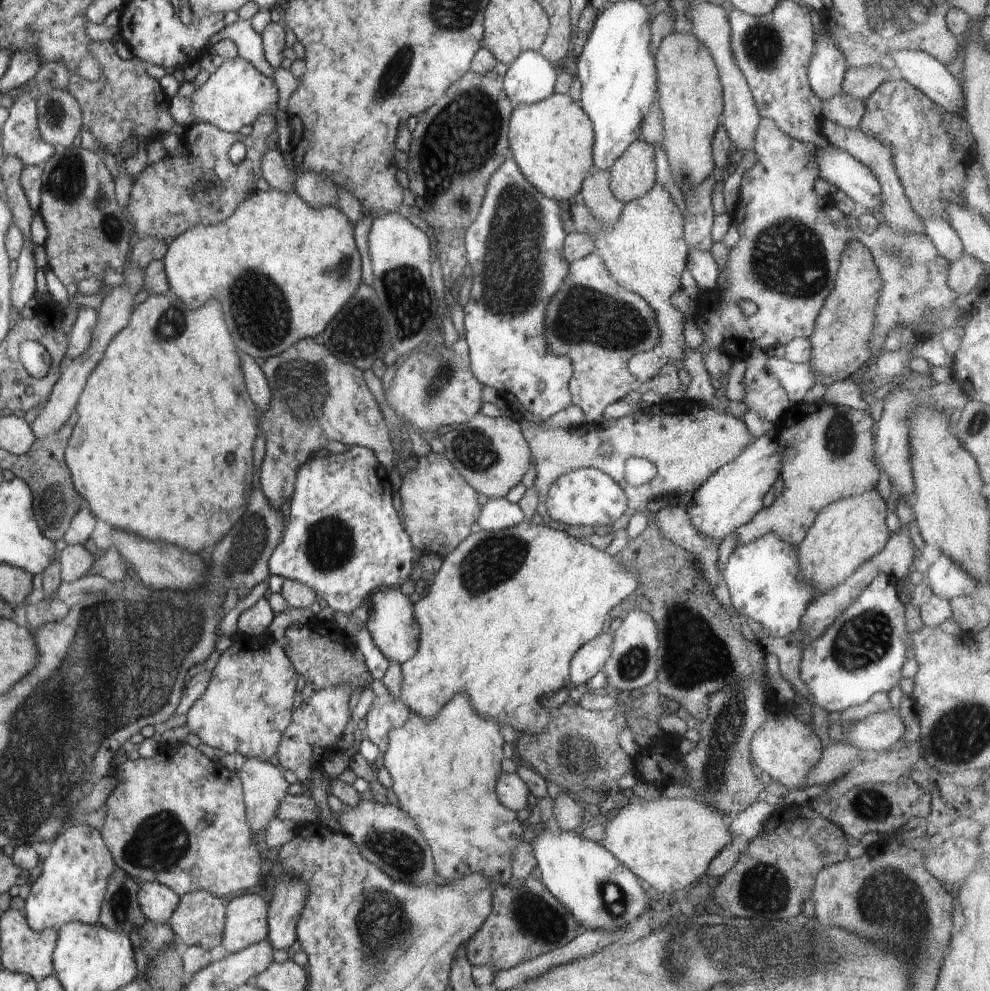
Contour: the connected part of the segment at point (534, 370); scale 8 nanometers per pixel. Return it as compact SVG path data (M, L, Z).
M513 158L505 160L504 164L501 164L500 168L492 174L487 184L478 216L469 226L465 234L466 254L472 267L471 277L473 279L470 300L468 300L466 306L463 307L464 338L467 342L471 362L470 368L476 380L480 381L480 384L496 388L502 397L506 396L506 394L514 396L514 400L517 402L518 414L520 417L522 416L524 421L534 421L535 423L545 422L551 416L568 408L568 406L572 404L569 389L569 382L573 375L572 362L570 362L568 358L564 358L564 356L552 356L552 352L548 352L544 324L548 302L552 300L552 297L556 294L562 282L564 282L564 278L566 278L566 274L568 274L569 270L569 264L566 262L564 254L562 254L566 236L566 230L564 230L564 226L562 226L562 210L560 210L560 204L558 204L556 200L550 200L547 196L540 194L540 192L526 180L526 177L522 174L522 171L518 168Z

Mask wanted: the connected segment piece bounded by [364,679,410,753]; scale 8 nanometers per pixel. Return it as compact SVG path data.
M373 679L369 686L376 698L366 714L365 737L374 745L378 746L380 752L386 752L388 748L388 731L392 728L400 728L408 722L410 712L408 706L401 700L392 700L392 694L384 686L382 680Z

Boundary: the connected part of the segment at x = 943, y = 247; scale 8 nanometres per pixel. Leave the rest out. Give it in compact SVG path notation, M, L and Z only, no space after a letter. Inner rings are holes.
M922 216L920 220L922 220L922 226L924 226L924 232L930 237L932 244L936 246L938 254L949 265L954 264L956 260L960 260L965 255L962 240L946 220L930 218L930 216Z

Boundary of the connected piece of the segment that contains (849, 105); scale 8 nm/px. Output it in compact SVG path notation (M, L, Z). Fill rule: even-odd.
M840 91L838 96L821 100L820 104L824 119L828 119L842 128L848 128L848 130L859 129L860 121L865 112L863 100L848 98L844 92Z

